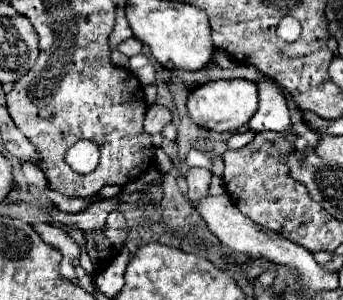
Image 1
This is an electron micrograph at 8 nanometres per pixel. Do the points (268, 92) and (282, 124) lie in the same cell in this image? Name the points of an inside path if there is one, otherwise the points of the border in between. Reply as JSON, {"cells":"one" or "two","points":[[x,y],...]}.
{"cells":"one","points":[[278,106]]}

